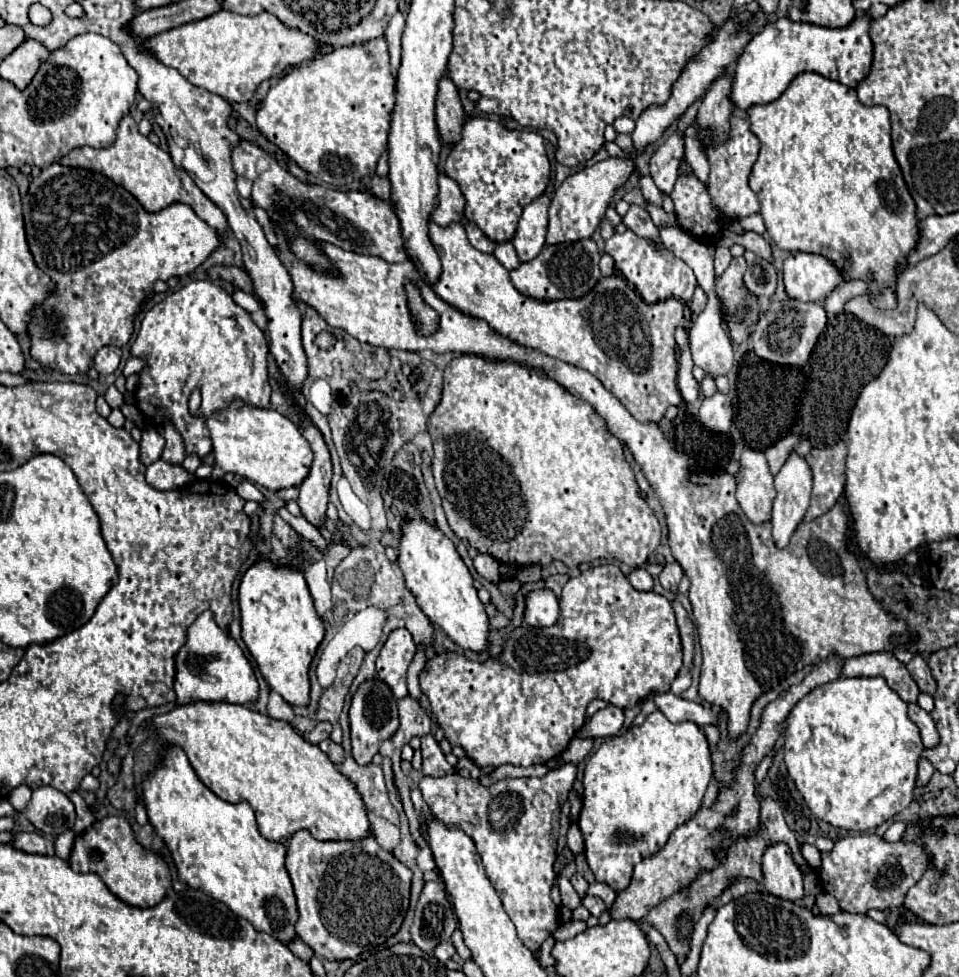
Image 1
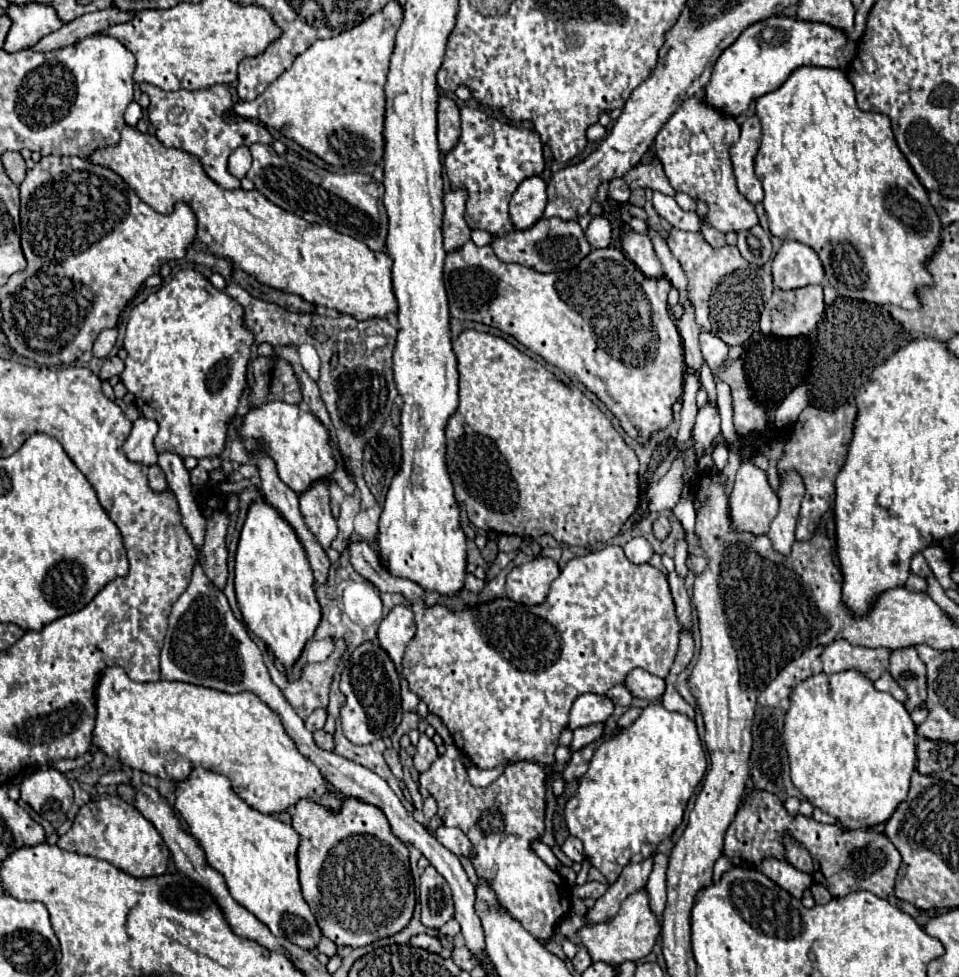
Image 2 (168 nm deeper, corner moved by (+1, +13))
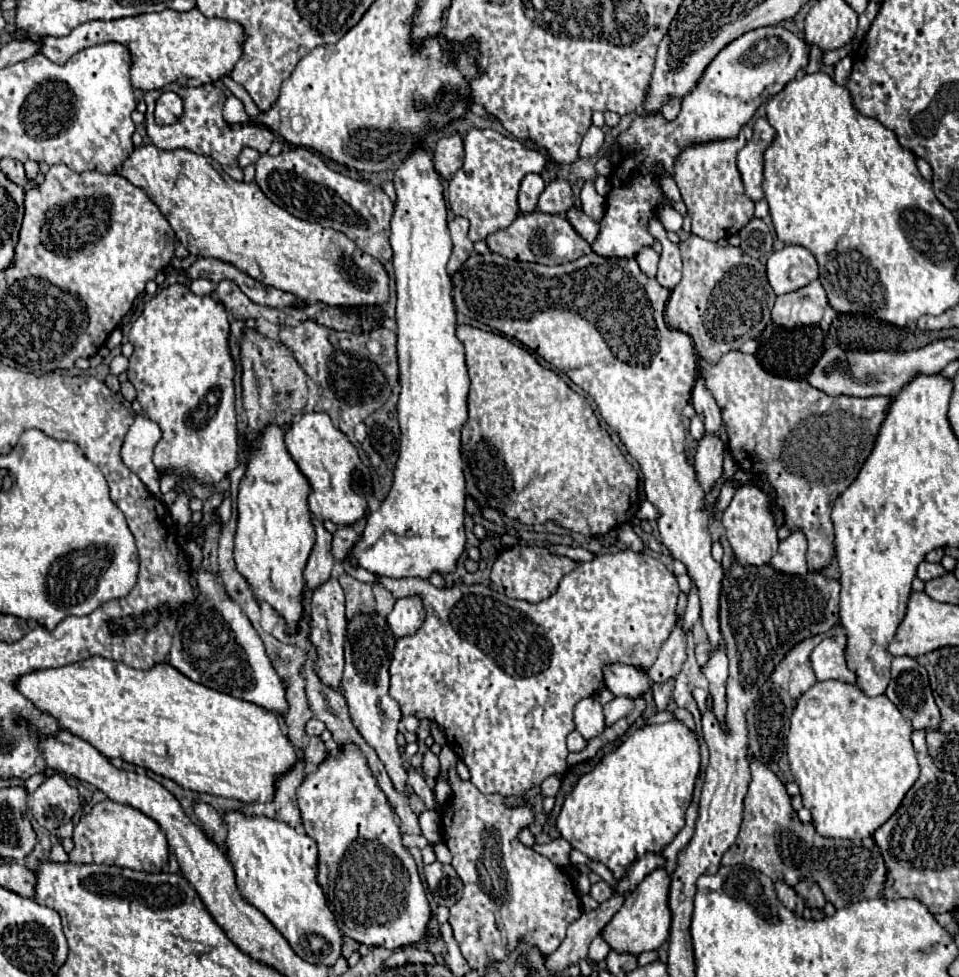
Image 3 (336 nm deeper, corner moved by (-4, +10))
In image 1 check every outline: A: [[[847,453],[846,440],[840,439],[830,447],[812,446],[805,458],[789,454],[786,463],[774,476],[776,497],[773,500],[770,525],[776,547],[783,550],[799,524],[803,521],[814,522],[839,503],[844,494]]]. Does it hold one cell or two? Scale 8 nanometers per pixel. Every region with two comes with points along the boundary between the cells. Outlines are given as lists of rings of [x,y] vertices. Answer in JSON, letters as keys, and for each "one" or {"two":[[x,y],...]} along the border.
{"A":{"two":[[805,458],[804,461],[811,473],[812,485],[809,504],[802,517],[803,520]]}}

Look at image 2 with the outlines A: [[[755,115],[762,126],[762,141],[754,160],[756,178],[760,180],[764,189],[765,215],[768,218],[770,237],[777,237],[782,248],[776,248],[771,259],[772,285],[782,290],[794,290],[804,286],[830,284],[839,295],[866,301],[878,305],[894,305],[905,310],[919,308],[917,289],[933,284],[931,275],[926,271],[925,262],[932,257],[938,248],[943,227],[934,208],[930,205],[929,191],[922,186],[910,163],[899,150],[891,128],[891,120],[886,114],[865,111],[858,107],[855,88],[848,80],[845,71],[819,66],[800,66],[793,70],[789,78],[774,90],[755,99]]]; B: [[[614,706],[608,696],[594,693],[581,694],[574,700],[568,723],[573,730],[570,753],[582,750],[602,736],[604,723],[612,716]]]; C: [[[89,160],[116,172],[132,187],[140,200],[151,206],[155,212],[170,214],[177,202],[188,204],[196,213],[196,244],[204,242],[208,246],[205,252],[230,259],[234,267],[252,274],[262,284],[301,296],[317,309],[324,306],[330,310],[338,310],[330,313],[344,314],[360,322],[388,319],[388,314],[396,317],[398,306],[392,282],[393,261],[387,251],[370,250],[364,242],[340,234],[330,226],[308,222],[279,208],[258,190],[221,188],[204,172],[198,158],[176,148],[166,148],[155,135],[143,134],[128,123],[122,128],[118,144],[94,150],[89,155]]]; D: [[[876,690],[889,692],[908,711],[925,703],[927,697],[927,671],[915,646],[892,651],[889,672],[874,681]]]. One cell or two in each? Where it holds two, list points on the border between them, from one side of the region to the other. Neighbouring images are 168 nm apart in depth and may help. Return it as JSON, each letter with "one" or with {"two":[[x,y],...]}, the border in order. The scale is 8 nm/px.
{"A":{"two":[[780,242],[784,239],[795,239],[808,245],[821,262],[826,282]]},"B":{"two":[[603,723],[592,723],[573,730]]},"C":"one","D":{"two":[[889,672],[907,695],[904,704]]}}

